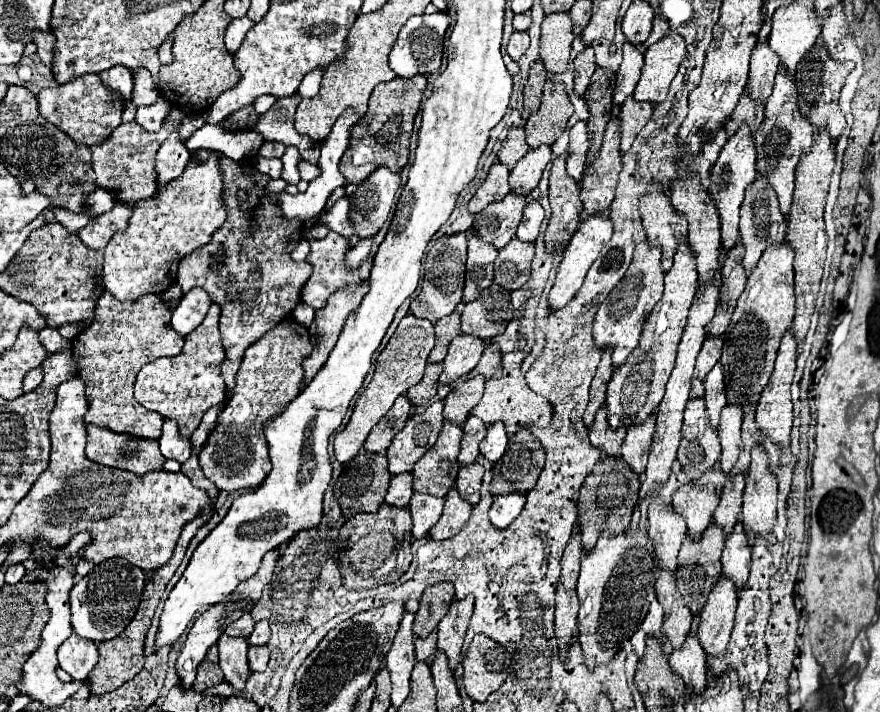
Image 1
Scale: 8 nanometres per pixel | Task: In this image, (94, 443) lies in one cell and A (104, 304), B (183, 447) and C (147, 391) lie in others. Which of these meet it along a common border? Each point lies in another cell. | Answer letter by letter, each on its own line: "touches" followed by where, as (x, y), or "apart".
A: touches (121, 432)
B: touches (160, 451)
C: apart

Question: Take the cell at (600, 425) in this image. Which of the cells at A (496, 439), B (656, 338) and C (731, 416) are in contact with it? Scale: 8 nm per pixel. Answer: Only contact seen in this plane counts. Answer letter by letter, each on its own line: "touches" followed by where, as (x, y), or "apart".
A: apart
B: touches (608, 421)
C: apart

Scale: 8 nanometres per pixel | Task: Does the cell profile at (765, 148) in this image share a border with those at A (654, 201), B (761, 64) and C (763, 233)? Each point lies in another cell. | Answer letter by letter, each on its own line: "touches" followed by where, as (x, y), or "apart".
A: apart
B: touches (772, 86)
C: touches (774, 190)

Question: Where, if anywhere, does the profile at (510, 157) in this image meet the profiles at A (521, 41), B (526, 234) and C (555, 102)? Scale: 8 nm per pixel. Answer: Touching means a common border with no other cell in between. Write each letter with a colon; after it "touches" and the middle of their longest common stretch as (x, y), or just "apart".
A: apart
B: apart
C: touches (525, 136)

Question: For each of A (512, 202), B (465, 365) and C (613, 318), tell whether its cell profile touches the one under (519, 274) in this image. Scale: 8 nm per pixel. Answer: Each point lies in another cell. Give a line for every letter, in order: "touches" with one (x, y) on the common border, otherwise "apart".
A: touches (508, 243)
B: apart
C: apart

